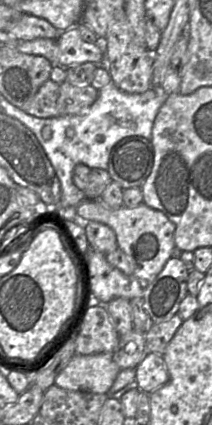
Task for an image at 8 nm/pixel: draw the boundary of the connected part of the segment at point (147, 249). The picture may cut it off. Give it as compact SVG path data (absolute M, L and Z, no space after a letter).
M86 197L76 206L76 211L83 220L103 223L115 232L118 248L131 258L133 275L142 283L151 283L173 256L175 225L164 213L144 203L134 208L113 209L100 199Z

